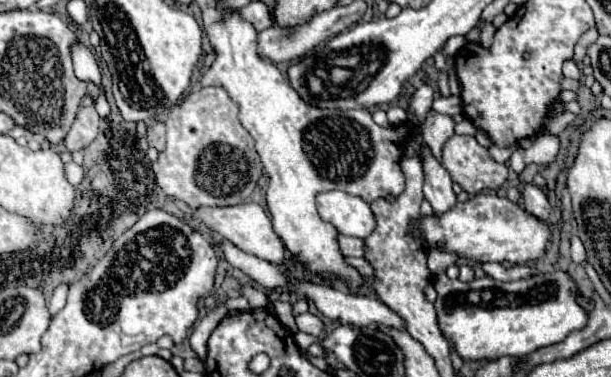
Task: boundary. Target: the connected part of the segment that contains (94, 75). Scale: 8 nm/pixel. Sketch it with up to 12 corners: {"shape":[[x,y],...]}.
{"shape":[[76,40],[70,48],[76,78],[100,84],[92,50]]}

